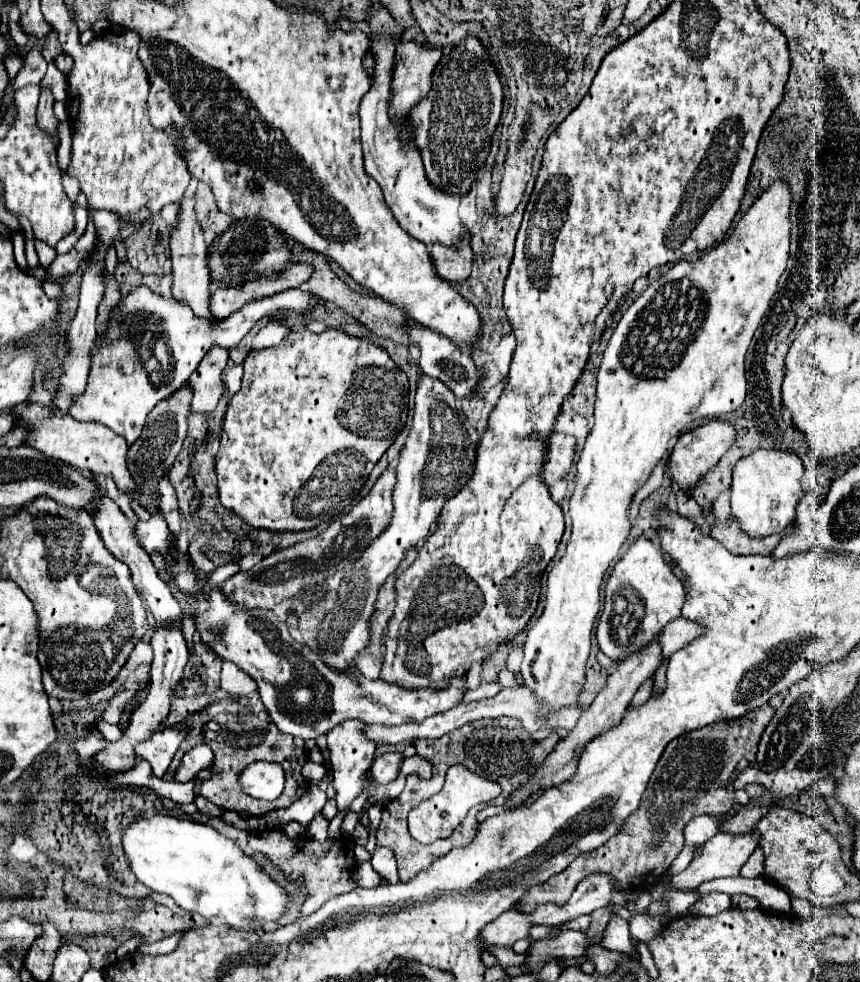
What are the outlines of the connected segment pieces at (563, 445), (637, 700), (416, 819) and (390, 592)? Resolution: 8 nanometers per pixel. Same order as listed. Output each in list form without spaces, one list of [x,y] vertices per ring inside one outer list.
[[[556,432],[546,436],[546,456],[540,472],[540,480],[544,484],[550,486],[566,476],[574,462],[574,446],[576,446],[574,436],[564,436]]]
[[[652,676],[652,678],[648,678],[648,680],[638,688],[638,692],[636,692],[636,696],[634,696],[634,700],[632,700],[632,704],[630,704],[630,706],[644,704],[644,702],[652,696],[652,692],[654,692],[654,676]]]
[[[452,766],[446,774],[446,782],[444,782],[442,792],[434,794],[428,800],[422,800],[416,808],[410,810],[408,830],[410,830],[412,838],[416,838],[420,844],[430,844],[438,838],[446,838],[466,818],[466,814],[472,806],[486,804],[486,802],[494,800],[498,794],[500,794],[500,786],[496,782],[480,778],[480,776],[464,770],[462,766]]]
[[[394,578],[386,580],[386,584],[382,586],[382,592],[378,594],[378,604],[376,604],[376,610],[386,608],[386,604],[388,604],[388,602],[392,602],[392,598],[394,598]]]

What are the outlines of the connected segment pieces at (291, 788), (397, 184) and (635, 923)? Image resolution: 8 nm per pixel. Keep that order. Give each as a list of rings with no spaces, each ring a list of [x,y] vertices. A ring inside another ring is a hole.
[[[252,694],[250,698],[226,698],[226,700],[218,700],[214,704],[210,704],[206,710],[202,710],[200,714],[194,716],[194,720],[190,722],[190,736],[180,744],[168,772],[164,774],[164,780],[174,780],[174,770],[180,766],[182,756],[196,744],[204,742],[208,744],[214,754],[216,754],[216,762],[214,762],[214,772],[212,778],[198,784],[198,780],[194,780],[196,784],[196,794],[208,798],[210,802],[226,808],[226,810],[246,810],[254,816],[262,816],[268,814],[276,808],[286,808],[290,802],[298,800],[306,790],[308,784],[304,780],[304,776],[300,774],[304,762],[306,762],[306,750],[304,750],[304,740],[298,740],[290,734],[282,734],[276,724],[270,720],[266,708],[262,706],[260,698],[256,694]],[[258,760],[266,760],[266,762],[278,762],[282,764],[284,772],[286,772],[286,788],[282,792],[280,798],[276,798],[274,802],[266,802],[266,800],[256,800],[252,796],[248,796],[240,784],[238,784],[238,776],[242,774],[242,770]]]
[[[372,6],[370,14],[370,38],[372,48],[376,56],[376,74],[370,86],[370,92],[362,98],[360,104],[360,120],[362,120],[362,148],[364,148],[364,168],[366,172],[380,184],[386,204],[392,208],[394,218],[402,224],[402,228],[418,238],[420,242],[434,244],[454,244],[458,236],[468,236],[466,226],[460,222],[458,216],[458,196],[440,192],[432,186],[432,182],[426,178],[426,170],[420,158],[420,152],[416,148],[404,148],[398,140],[400,128],[390,122],[388,118],[388,98],[390,98],[390,76],[394,68],[394,48],[396,42],[402,38],[402,30],[398,28],[396,20],[390,16],[390,12],[384,12],[384,8]]]
[[[646,914],[634,916],[630,920],[630,934],[634,940],[640,940],[640,942],[648,942],[652,936],[662,932],[662,928],[664,926],[660,922],[650,922],[650,918]]]

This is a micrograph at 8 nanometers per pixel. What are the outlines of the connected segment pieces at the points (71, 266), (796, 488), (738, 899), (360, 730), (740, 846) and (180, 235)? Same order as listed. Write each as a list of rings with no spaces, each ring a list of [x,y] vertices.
[[[86,230],[84,236],[66,254],[56,256],[56,260],[48,268],[48,280],[76,272],[80,262],[86,258],[86,252],[90,250],[90,244],[94,244],[94,230]]]
[[[762,450],[746,456],[734,466],[732,480],[732,518],[740,524],[742,532],[754,538],[780,534],[796,522],[796,506],[804,496],[802,488],[804,466],[794,452]]]
[[[738,894],[738,896],[732,896],[732,906],[742,908],[742,910],[754,910],[754,908],[758,908],[758,900],[752,896]]]
[[[354,718],[354,720],[344,720],[340,726],[332,728],[326,734],[326,742],[330,748],[330,762],[334,768],[334,788],[336,788],[336,802],[338,802],[338,810],[348,808],[354,798],[362,792],[362,780],[364,774],[368,772],[372,758],[374,758],[374,750],[376,744],[366,736],[366,722]]]
[[[750,830],[748,834],[730,834],[730,832],[720,832],[714,838],[710,838],[708,842],[702,844],[702,850],[694,854],[690,866],[672,876],[672,888],[680,888],[680,890],[690,890],[700,886],[702,882],[714,880],[714,878],[734,877],[738,876],[742,864],[748,860],[748,856],[754,852],[754,848],[758,846],[758,832]]]
[[[186,194],[180,202],[178,224],[170,236],[170,254],[172,254],[172,298],[184,302],[192,308],[198,318],[206,318],[208,322],[218,322],[218,318],[210,312],[210,268],[208,268],[208,244],[204,240],[204,232],[196,220],[194,212],[194,196]]]

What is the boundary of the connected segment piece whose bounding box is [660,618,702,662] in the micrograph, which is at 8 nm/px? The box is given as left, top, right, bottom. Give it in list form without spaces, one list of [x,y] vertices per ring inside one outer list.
[[[676,618],[672,620],[662,636],[660,636],[660,644],[662,644],[662,662],[670,658],[670,654],[678,648],[682,648],[682,644],[690,642],[694,636],[698,636],[698,632],[702,632],[702,628],[698,628],[698,624],[688,624],[688,620],[684,618]]]

